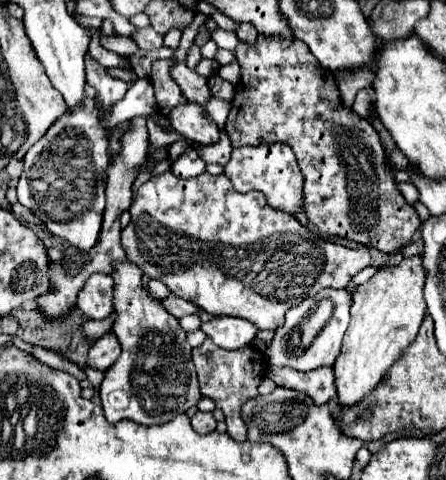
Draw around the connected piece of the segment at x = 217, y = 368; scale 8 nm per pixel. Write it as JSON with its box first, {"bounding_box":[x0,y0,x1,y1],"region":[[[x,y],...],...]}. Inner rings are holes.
{"bounding_box":[192,338,270,442],"region":[[[206,338],[202,346],[192,348],[192,362],[194,362],[196,372],[198,372],[202,396],[212,398],[216,408],[220,408],[224,412],[228,434],[236,442],[244,442],[246,434],[248,434],[248,428],[246,428],[246,424],[240,416],[240,410],[242,410],[242,404],[246,404],[250,398],[258,396],[258,386],[264,380],[264,376],[268,372],[268,366],[270,366],[266,354],[258,348],[224,350],[220,346],[216,346],[210,338]]]}

